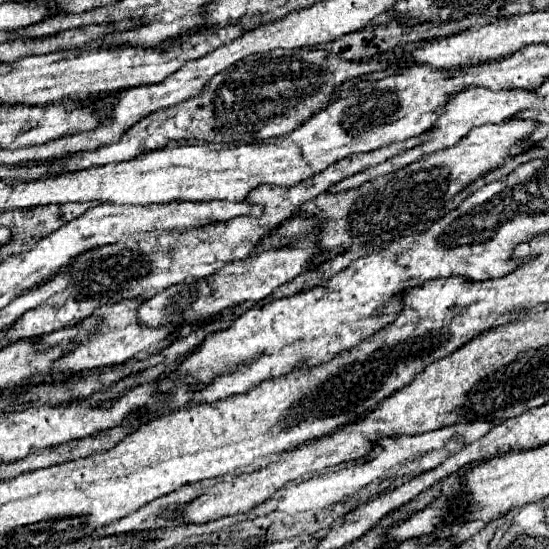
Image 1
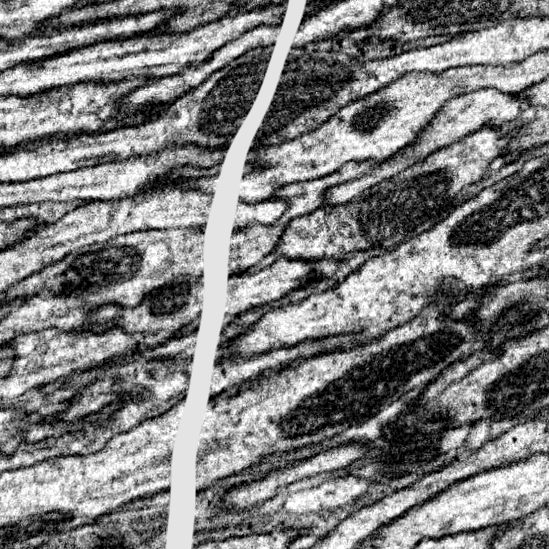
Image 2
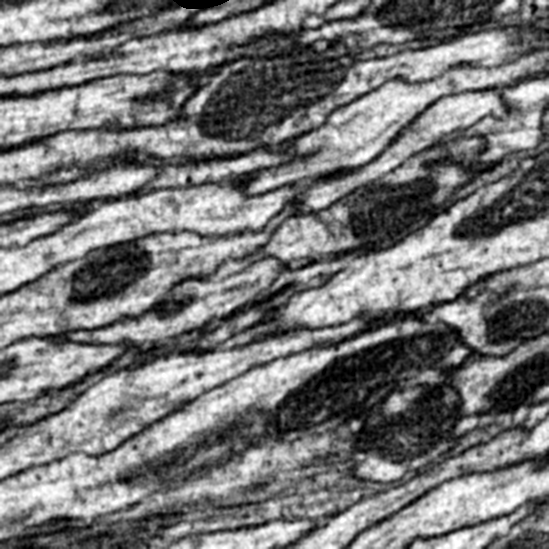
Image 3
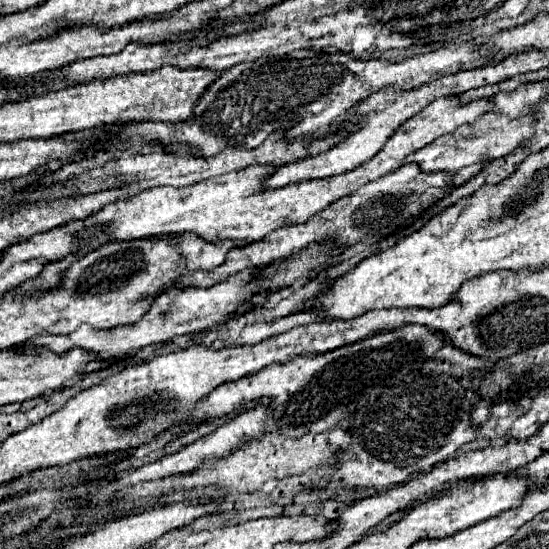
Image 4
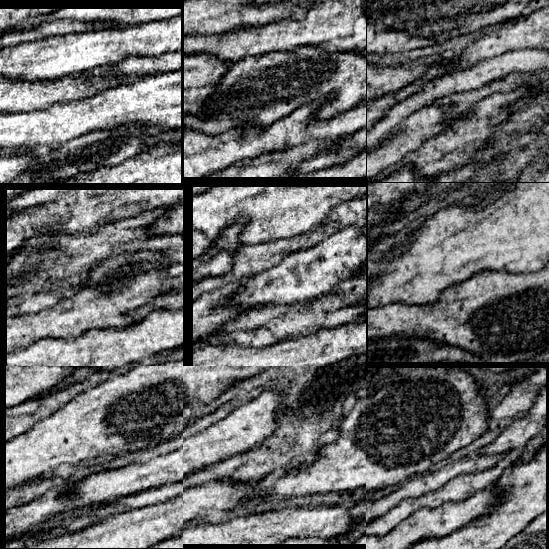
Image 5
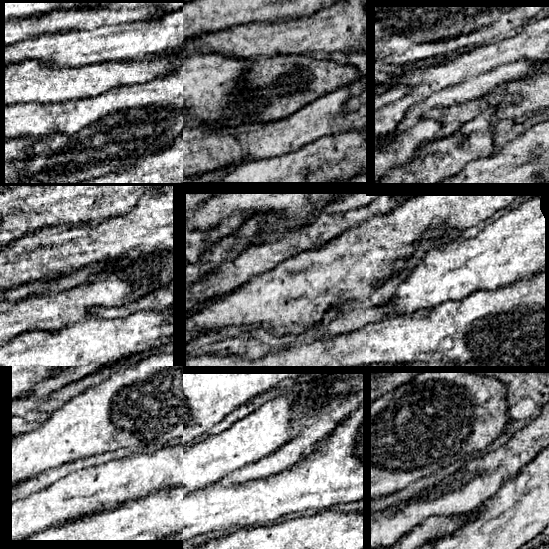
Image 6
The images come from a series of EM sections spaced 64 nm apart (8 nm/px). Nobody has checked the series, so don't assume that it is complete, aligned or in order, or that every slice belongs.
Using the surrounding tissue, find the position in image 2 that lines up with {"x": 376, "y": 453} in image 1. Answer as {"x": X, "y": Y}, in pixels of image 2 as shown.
{"x": 386, "y": 455}

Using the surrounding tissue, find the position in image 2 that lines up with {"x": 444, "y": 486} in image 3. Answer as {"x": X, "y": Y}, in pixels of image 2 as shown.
{"x": 454, "y": 488}

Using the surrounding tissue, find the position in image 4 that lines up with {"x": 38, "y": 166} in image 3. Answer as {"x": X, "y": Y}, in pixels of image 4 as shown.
{"x": 38, "y": 166}

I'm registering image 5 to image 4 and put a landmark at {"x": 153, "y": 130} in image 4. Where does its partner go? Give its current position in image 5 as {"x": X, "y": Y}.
{"x": 150, "y": 139}

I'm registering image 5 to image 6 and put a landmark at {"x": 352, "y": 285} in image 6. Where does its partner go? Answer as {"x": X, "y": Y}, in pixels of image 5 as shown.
{"x": 359, "y": 278}

